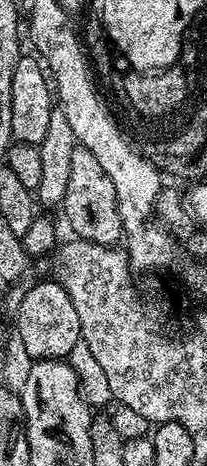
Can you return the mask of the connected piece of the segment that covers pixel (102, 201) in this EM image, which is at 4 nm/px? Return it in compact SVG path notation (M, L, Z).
M81 146L72 150L68 190L64 194L60 208L61 211L66 211L66 220L70 223L70 228L74 231L73 235L77 239L107 246L117 245L123 239L112 178L104 174L104 169L100 167L100 162L96 162L92 150Z

